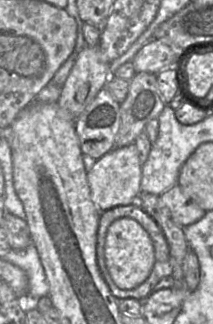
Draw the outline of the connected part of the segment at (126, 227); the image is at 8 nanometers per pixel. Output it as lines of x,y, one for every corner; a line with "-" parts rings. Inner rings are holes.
130,217
119,218
107,231
105,260
111,278
118,288
135,289
146,281
154,267
156,259
153,242
138,221

